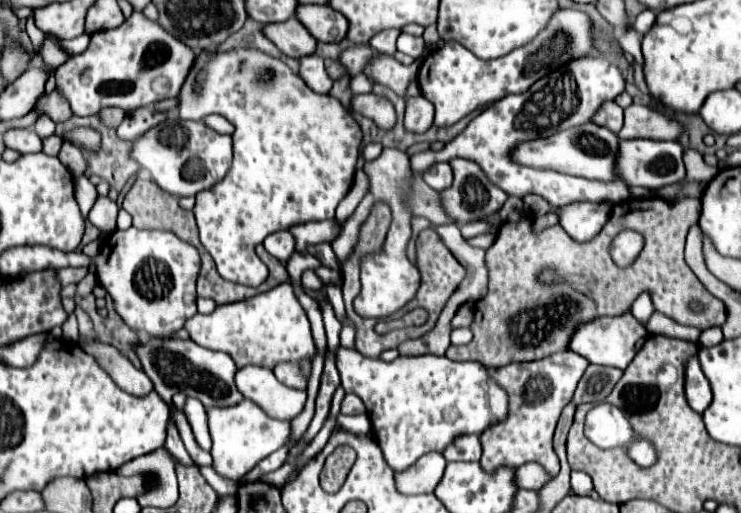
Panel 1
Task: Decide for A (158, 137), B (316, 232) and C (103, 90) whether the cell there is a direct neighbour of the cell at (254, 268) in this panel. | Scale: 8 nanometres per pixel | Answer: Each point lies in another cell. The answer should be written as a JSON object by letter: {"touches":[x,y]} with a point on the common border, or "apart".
{"A":{"touches":[226,172]},"B":{"touches":[297,223]},"C":{"touches":[189,69]}}

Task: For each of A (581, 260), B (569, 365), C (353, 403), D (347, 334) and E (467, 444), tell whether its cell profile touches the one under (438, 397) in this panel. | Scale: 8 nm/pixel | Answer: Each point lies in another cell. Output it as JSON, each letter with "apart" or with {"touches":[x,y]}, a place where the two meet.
{"A":{"touches":[467,360]},"B":{"touches":[507,401]},"C":{"touches":[359,398]},"D":{"touches":[346,348]},"E":{"touches":[460,436]}}

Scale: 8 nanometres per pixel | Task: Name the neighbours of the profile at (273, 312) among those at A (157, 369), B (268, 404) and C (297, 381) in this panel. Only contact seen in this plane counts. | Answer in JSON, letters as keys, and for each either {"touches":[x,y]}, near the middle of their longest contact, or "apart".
{"A":{"touches":[216,350]},"B":{"touches":[256,364]},"C":{"touches":[286,361]}}

